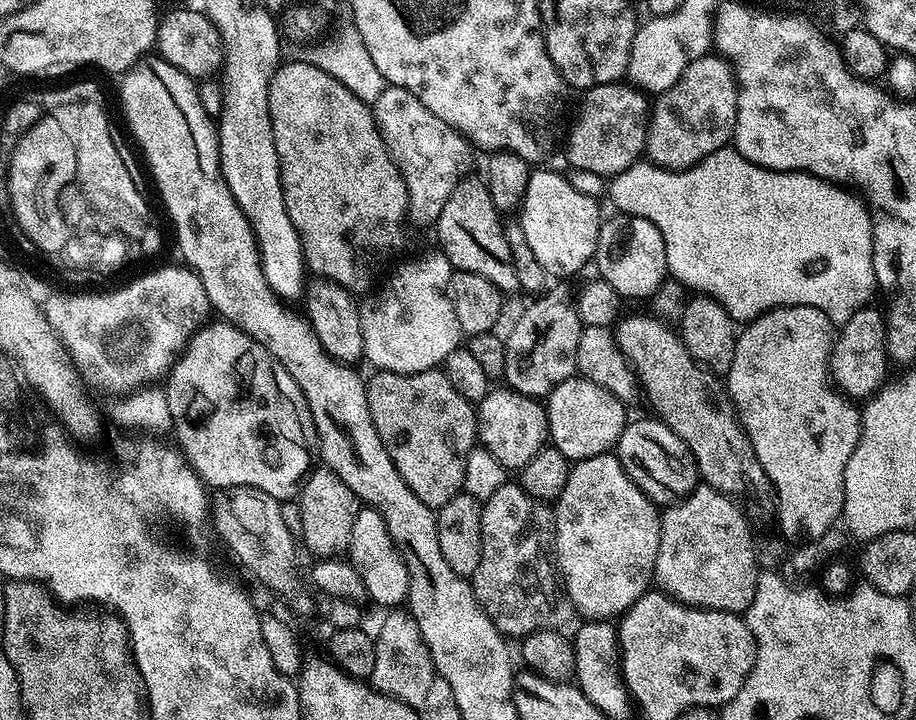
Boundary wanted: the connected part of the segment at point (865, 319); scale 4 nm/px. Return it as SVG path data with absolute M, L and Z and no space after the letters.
M873 306L859 308L850 314L850 322L839 325L832 341L832 357L828 360L831 379L835 387L849 398L871 397L881 391L888 372L890 357L884 342L886 316Z

